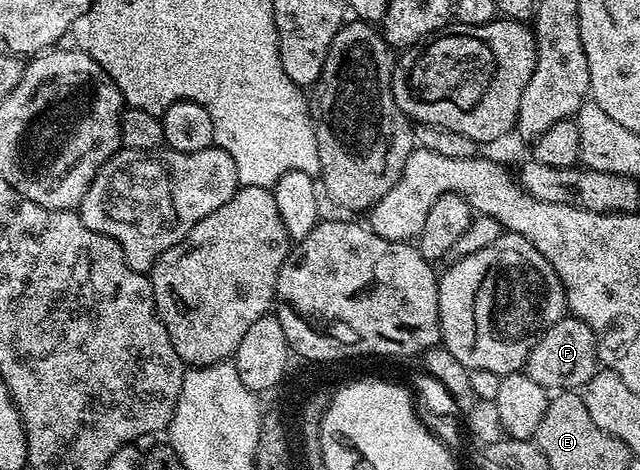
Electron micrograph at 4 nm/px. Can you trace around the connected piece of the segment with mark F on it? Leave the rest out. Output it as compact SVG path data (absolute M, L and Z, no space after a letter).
M568 314L535 341L523 371L548 392L560 392L582 389L598 369L595 331L585 321Z

